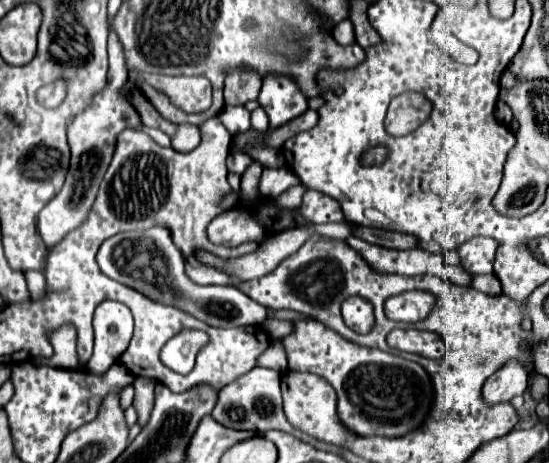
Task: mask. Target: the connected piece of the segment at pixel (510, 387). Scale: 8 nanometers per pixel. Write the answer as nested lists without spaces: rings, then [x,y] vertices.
[[[506,363],[484,385],[484,399],[492,403],[510,401],[514,395],[522,395],[528,387],[528,371],[516,363]]]

